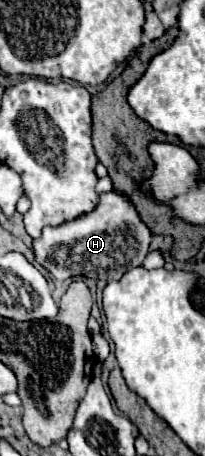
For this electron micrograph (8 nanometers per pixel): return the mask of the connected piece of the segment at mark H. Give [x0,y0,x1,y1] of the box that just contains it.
[32,191,150,281]

